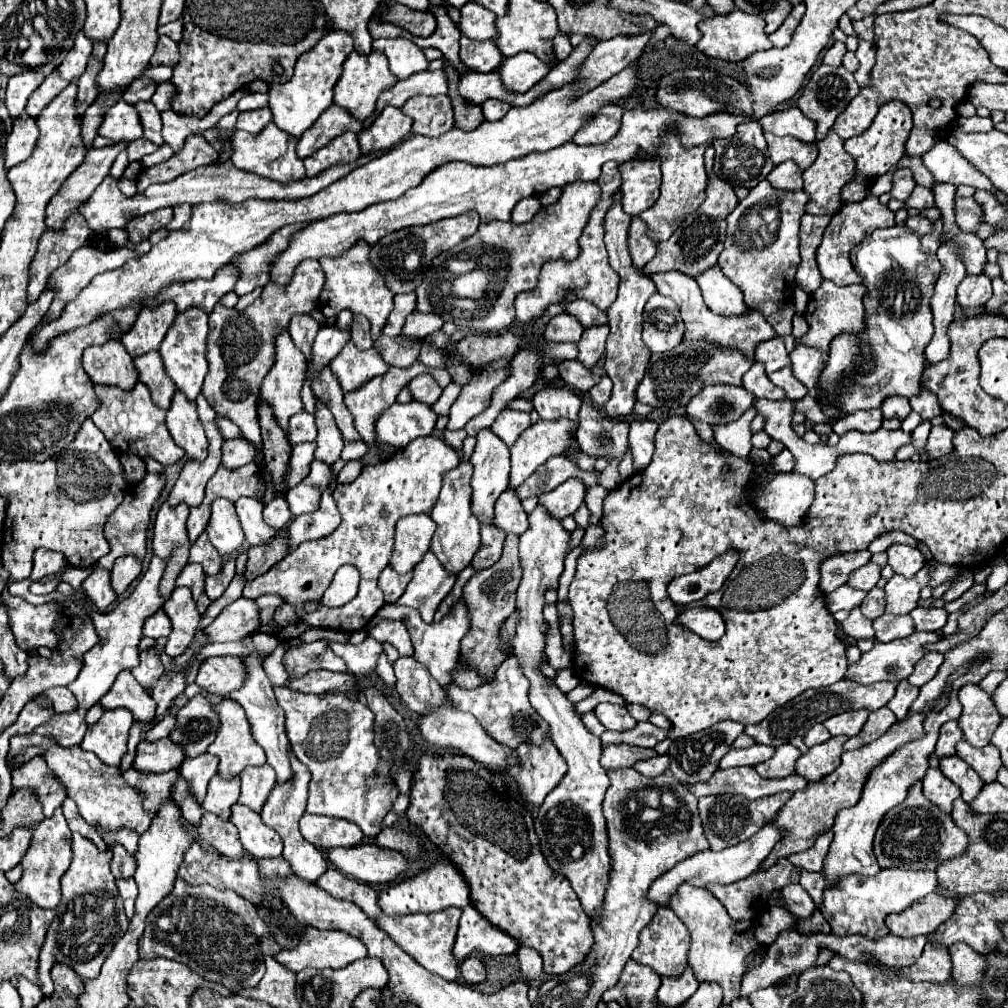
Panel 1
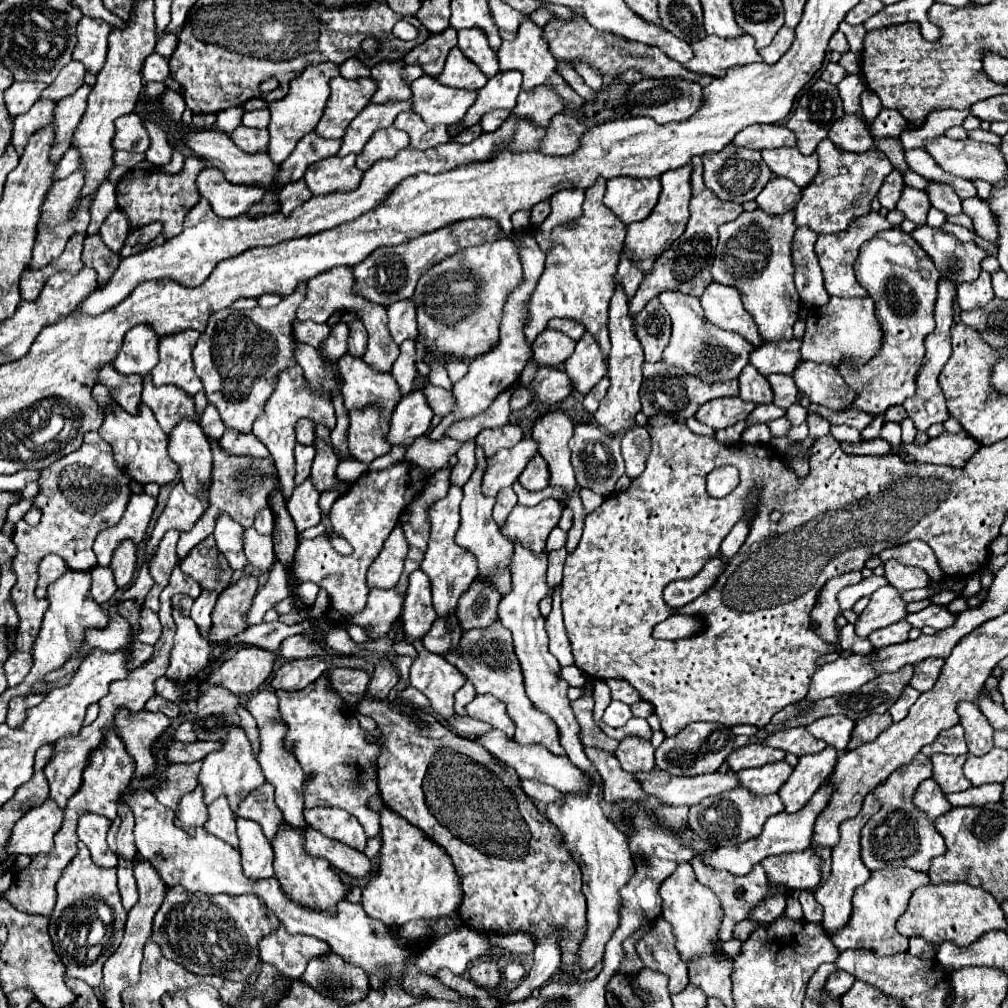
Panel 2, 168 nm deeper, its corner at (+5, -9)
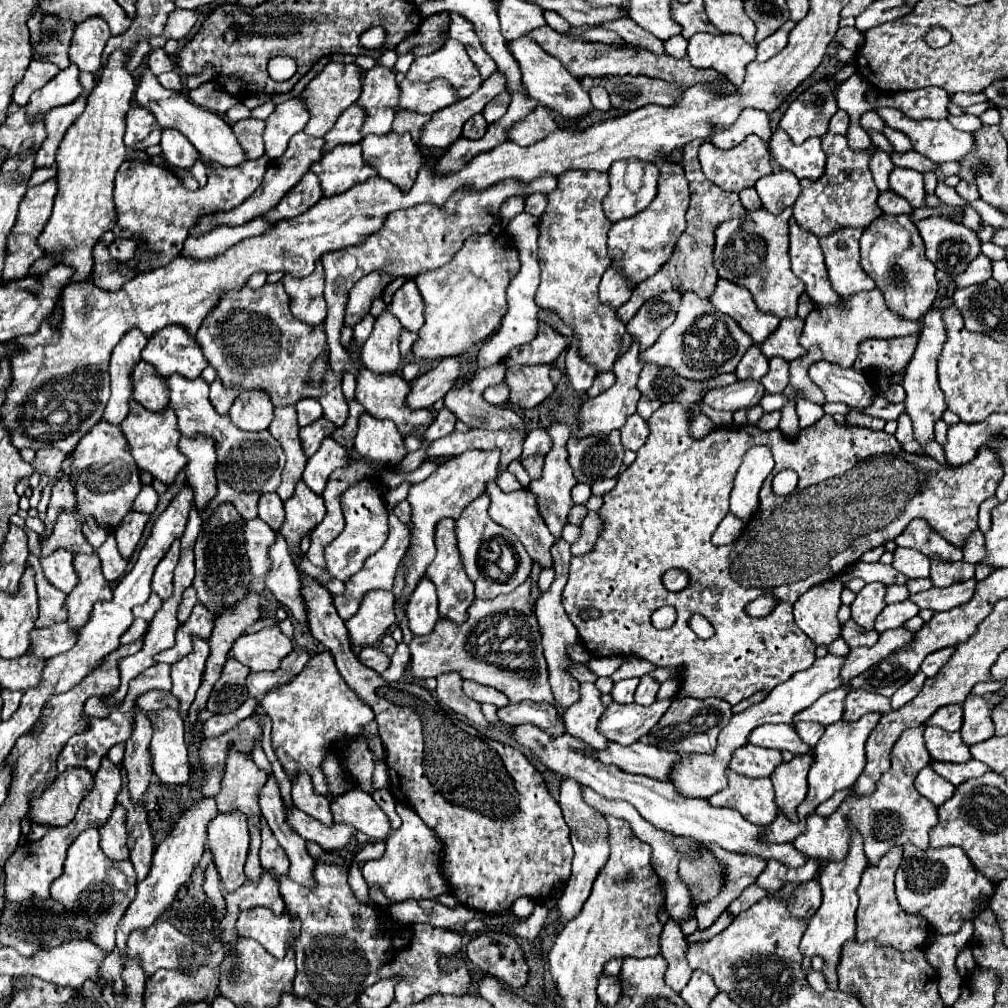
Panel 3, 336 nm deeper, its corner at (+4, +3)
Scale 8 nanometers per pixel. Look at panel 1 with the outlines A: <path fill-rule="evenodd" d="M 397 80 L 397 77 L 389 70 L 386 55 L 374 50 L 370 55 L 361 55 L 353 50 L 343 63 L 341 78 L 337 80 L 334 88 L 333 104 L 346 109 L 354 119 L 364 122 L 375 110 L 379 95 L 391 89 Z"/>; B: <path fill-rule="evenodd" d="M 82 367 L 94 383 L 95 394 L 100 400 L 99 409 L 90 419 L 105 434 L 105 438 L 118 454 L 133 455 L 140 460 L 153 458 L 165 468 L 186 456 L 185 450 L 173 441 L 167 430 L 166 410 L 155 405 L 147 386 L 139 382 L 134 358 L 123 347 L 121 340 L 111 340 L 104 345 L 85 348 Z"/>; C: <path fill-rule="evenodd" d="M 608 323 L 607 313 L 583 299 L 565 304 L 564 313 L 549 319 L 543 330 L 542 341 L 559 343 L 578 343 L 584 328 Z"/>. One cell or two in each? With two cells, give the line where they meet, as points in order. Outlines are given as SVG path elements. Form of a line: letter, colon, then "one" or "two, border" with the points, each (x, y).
A: one
B: two, border (138, 382), (129, 390), (124, 390), (113, 384), (94, 384)
C: two, border (564, 313), (568, 312), (583, 328)

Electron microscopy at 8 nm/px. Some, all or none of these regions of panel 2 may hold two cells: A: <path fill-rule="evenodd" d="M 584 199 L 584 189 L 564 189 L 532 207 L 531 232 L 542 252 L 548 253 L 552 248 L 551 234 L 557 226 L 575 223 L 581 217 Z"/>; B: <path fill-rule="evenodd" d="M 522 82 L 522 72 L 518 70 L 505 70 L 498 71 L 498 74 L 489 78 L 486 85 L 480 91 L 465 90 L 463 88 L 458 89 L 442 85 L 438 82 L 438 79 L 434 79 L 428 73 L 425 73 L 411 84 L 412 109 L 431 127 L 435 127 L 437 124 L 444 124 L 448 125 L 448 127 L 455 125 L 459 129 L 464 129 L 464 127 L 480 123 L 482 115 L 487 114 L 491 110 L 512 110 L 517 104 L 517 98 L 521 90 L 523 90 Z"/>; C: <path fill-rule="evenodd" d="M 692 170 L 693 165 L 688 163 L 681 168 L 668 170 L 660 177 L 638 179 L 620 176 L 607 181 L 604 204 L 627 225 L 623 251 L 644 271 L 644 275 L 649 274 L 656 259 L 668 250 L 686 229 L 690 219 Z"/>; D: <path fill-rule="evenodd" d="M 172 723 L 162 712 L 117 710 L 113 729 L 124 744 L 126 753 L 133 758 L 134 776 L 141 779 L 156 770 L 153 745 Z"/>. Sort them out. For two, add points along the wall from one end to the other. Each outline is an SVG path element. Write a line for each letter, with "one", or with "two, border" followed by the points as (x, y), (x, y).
A: two, border (549, 200), (549, 213), (537, 225), (532, 226)
B: two, border (478, 91), (475, 101), (468, 108), (457, 126)
C: two, border (659, 177), (660, 190), (657, 202), (648, 215), (627, 225)
D: one

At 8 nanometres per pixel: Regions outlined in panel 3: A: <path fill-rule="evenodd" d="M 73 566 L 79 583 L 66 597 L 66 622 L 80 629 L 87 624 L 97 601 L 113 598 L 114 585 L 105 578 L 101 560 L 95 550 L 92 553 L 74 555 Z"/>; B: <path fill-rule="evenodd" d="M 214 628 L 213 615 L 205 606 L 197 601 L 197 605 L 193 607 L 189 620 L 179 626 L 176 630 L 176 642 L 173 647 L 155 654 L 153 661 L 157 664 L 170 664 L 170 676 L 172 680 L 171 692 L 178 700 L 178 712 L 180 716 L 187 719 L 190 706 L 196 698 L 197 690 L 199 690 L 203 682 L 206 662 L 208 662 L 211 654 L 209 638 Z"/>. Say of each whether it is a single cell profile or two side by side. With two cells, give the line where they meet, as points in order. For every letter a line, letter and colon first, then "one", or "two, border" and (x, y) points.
A: one
B: two, border (208, 640), (196, 638), (192, 642), (192, 649), (170, 665)

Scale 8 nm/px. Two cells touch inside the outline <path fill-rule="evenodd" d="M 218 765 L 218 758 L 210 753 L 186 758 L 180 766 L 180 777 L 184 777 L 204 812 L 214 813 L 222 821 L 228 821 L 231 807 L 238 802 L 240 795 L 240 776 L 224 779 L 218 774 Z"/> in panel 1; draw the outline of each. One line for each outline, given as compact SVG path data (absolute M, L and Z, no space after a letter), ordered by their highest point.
M210 753L186 758L180 766L180 777L184 777L190 792L199 804L203 804L209 783L218 774L219 760Z
M219 774L213 776L202 809L214 813L222 821L230 820L231 807L238 802L240 788L240 776L232 779L224 779Z

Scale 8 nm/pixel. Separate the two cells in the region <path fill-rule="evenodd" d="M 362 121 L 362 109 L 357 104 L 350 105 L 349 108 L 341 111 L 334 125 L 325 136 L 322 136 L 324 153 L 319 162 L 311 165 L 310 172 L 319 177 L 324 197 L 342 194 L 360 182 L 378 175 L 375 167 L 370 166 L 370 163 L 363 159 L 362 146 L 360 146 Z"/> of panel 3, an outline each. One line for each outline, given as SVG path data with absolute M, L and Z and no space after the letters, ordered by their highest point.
M357 104L342 110L337 121L323 137L323 151L330 152L336 146L344 144L358 144L362 140L360 130L363 121L363 111Z
M360 143L336 146L330 152L324 152L321 160L311 165L310 172L319 177L324 197L342 194L378 175L375 167L363 159Z

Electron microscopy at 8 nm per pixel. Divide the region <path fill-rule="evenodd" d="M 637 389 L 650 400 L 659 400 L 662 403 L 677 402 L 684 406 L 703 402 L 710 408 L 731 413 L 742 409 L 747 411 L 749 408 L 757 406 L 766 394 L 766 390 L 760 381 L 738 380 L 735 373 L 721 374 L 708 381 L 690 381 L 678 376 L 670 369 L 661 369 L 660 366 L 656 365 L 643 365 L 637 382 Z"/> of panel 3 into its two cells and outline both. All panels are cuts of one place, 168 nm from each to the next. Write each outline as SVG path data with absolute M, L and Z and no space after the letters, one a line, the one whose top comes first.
M643 365L637 389L650 400L659 400L662 403L677 402L688 406L701 403L705 394L714 388L728 386L736 380L735 373L725 373L708 381L690 381L670 369Z
M737 379L728 386L714 388L705 394L702 402L710 408L734 413L742 409L747 411L749 408L757 406L765 394L766 390L760 381Z

